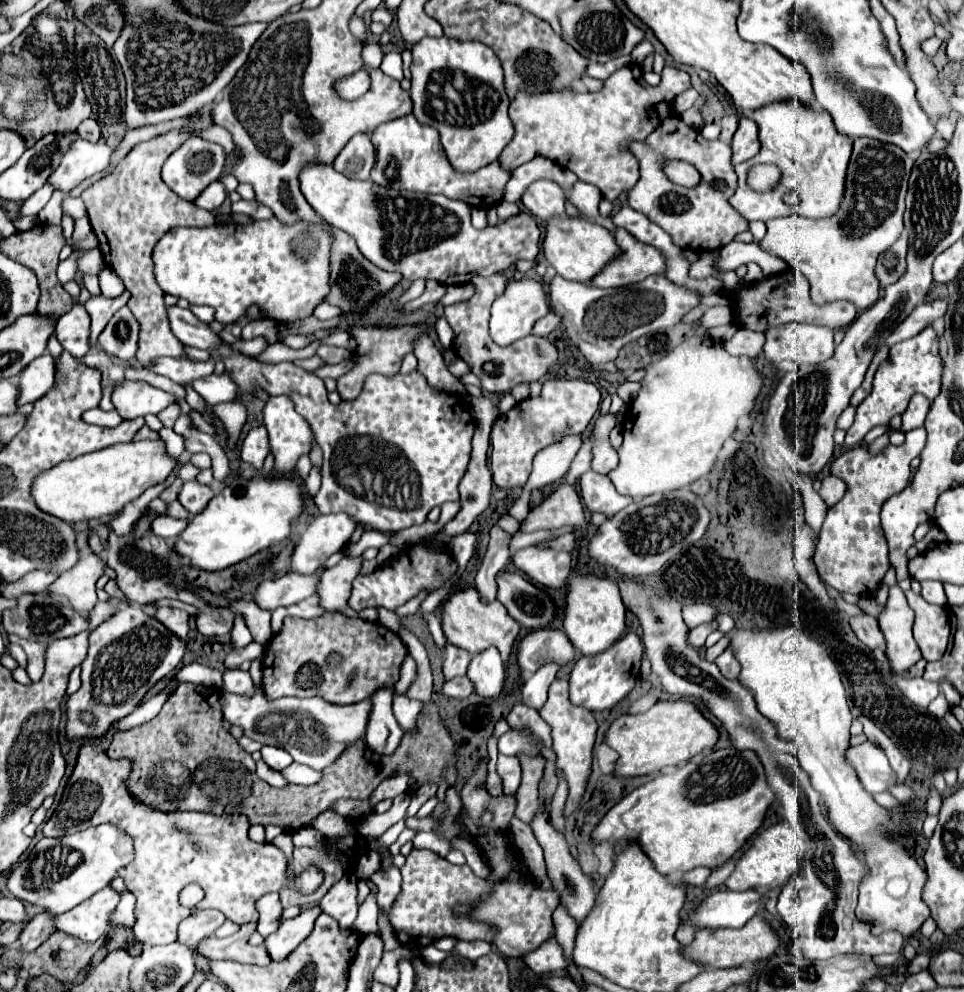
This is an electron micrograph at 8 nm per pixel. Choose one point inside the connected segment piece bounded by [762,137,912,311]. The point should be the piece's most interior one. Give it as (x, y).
(837, 255)

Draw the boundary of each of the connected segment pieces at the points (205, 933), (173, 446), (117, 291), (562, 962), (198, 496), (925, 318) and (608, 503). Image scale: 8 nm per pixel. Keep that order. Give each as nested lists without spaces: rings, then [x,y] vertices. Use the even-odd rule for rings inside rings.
[[[192,911],[192,915],[188,919],[184,919],[184,923],[180,923],[178,927],[178,941],[188,945],[188,947],[196,947],[198,941],[202,941],[204,937],[210,937],[222,923],[224,923],[224,915],[220,911]]]
[[[162,427],[158,433],[160,433],[160,437],[162,437],[164,445],[166,445],[166,453],[168,453],[170,457],[178,459],[178,457],[184,455],[186,447],[184,447],[184,437],[182,437],[182,435],[174,433],[174,431],[168,429],[168,427]]]
[[[108,267],[100,273],[100,289],[102,289],[102,295],[106,297],[116,297],[124,293],[124,285]]]
[[[552,937],[550,941],[542,943],[536,951],[524,955],[524,965],[532,969],[536,975],[548,975],[548,973],[564,971],[568,967],[568,961],[564,959],[560,945]]]
[[[188,481],[188,483],[184,483],[178,501],[180,501],[192,515],[196,515],[196,513],[200,513],[200,511],[208,505],[208,501],[210,501],[212,497],[214,497],[214,487],[202,485],[202,483],[198,483],[198,481]]]
[[[938,299],[938,301],[932,301],[932,303],[922,303],[918,305],[884,341],[884,345],[894,345],[894,343],[900,343],[904,339],[910,339],[914,335],[918,335],[924,327],[932,325],[938,317],[944,317],[946,313],[946,299]]]
[[[592,471],[592,479],[590,483],[584,483],[584,487],[592,489],[592,493],[580,493],[584,499],[584,507],[590,513],[604,513],[608,519],[612,519],[620,509],[632,503],[632,497],[620,495],[606,475],[598,475]]]

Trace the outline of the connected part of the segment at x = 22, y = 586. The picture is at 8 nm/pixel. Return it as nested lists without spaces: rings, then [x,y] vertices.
[[[32,571],[26,577],[22,577],[16,583],[6,583],[6,591],[4,597],[16,597],[16,593],[24,593],[24,591],[42,591],[46,589],[52,581],[56,581],[56,573],[54,571]]]

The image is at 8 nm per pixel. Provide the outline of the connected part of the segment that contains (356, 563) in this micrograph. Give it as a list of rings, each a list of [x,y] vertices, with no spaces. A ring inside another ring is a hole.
[[[362,557],[356,559],[342,559],[338,565],[324,569],[318,585],[316,595],[320,599],[320,607],[328,611],[338,611],[348,617],[357,617],[358,613],[348,607],[348,595],[352,591],[352,581],[360,571]]]

